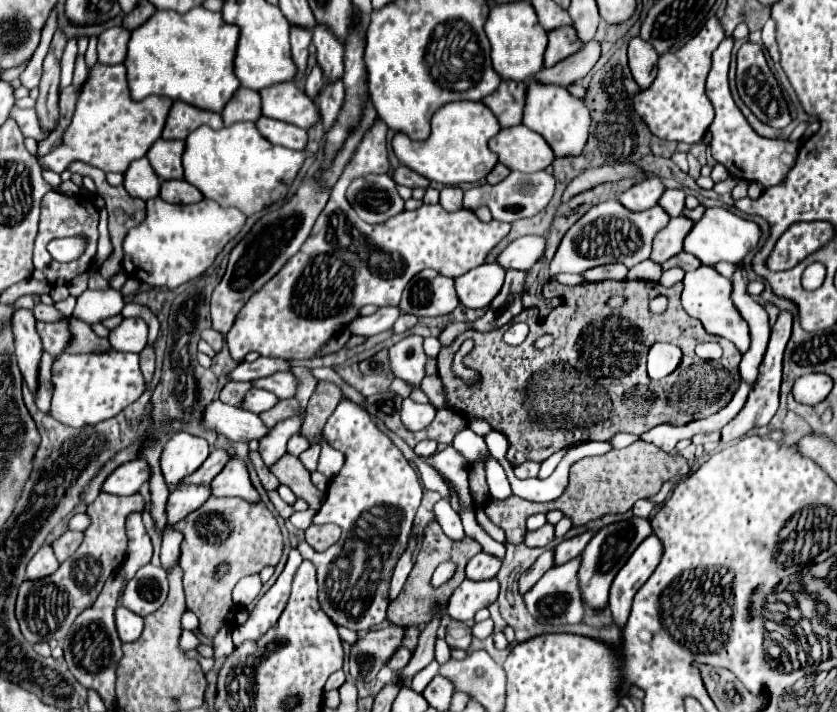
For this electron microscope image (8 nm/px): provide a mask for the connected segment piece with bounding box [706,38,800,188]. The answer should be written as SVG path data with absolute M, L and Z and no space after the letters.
M725 38L714 51L714 54L712 54L712 70L710 70L708 82L706 82L706 94L708 94L714 110L716 110L716 118L710 124L712 156L732 176L736 176L740 180L748 180L748 182L760 182L764 188L770 188L770 186L782 184L786 180L790 168L796 162L800 144L790 142L790 140L778 140L778 138L774 138L774 140L760 138L750 128L750 124L746 122L746 118L742 116L742 112L738 110L738 106L734 104L734 100L730 96L728 72L733 45L733 38Z

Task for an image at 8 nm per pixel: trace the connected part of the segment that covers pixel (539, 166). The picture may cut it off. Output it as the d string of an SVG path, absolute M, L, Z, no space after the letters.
M518 124L512 128L502 128L488 142L490 150L498 154L498 160L510 170L518 172L538 172L552 164L554 152L548 142L538 134Z

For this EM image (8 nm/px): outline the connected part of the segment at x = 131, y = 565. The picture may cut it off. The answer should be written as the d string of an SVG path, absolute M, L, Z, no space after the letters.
M132 512L128 516L126 534L128 534L128 552L124 560L124 570L126 570L126 580L130 580L152 558L152 542L144 530L140 512Z

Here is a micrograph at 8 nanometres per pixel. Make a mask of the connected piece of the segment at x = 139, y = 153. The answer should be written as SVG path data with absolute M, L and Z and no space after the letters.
M96 62L90 68L88 80L82 84L74 116L62 134L62 144L42 156L40 164L58 174L62 174L74 160L104 172L124 172L132 160L142 158L160 138L170 106L172 100L160 96L148 96L142 102L134 102L128 94L124 64L106 66Z

